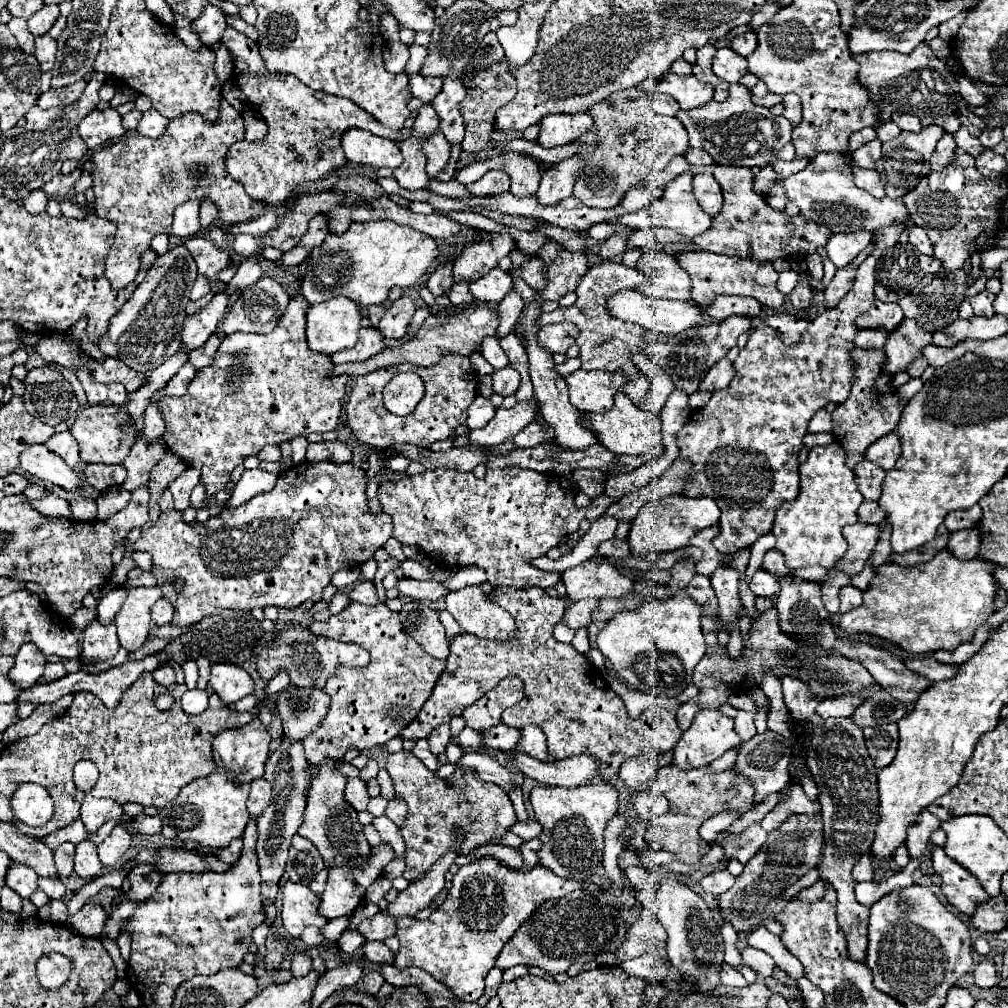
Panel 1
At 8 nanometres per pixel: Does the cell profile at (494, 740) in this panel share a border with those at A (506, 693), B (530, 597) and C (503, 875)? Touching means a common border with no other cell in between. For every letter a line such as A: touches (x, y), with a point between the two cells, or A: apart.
A: touches (490, 727)
B: touches (509, 725)
C: apart

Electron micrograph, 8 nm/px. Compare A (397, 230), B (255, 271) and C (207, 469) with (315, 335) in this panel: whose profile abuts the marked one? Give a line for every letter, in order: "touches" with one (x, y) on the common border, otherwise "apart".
A: touches (338, 296)
B: apart
C: touches (306, 336)

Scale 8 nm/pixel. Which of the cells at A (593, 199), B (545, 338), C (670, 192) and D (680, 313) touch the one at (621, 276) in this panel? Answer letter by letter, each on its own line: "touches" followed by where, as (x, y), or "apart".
A: apart
B: touches (569, 322)
C: apart
D: touches (621, 319)

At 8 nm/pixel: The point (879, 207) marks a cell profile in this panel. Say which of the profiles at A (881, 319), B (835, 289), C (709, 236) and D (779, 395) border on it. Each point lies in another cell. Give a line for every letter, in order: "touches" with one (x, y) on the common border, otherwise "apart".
A: apart
B: apart
C: touches (817, 222)
D: touches (890, 226)

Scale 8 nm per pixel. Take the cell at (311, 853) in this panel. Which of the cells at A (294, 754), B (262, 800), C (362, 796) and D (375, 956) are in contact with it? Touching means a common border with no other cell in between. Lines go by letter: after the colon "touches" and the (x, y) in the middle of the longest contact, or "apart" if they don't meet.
A: touches (288, 851)
B: apart
C: apart
D: apart

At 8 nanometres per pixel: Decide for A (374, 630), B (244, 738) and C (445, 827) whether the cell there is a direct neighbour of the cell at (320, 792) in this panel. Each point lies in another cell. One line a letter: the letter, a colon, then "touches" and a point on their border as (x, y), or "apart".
A: touches (328, 760)
B: apart
C: apart

